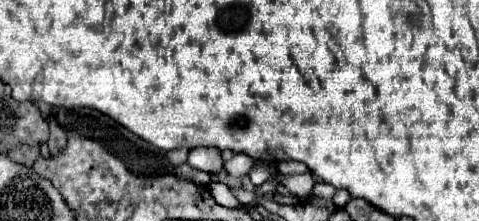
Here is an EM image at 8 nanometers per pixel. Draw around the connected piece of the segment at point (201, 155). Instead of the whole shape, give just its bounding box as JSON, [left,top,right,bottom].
[188,148,222,174]

